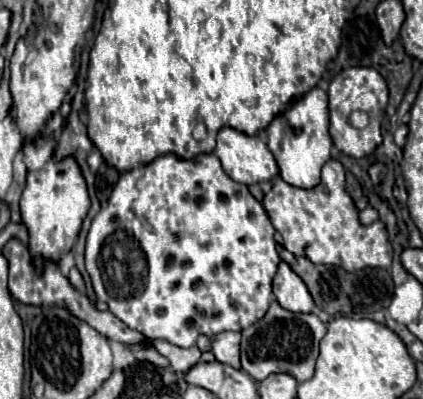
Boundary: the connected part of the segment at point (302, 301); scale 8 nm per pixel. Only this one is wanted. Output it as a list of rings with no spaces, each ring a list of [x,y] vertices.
[[[280,261],[278,271],[272,281],[274,297],[276,301],[286,307],[288,311],[314,311],[314,301],[310,299],[308,287],[302,283],[302,279],[290,269],[288,263]]]

